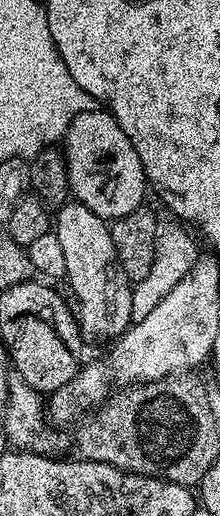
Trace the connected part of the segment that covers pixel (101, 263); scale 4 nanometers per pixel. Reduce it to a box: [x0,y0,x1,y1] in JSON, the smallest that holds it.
[53,200,133,344]

